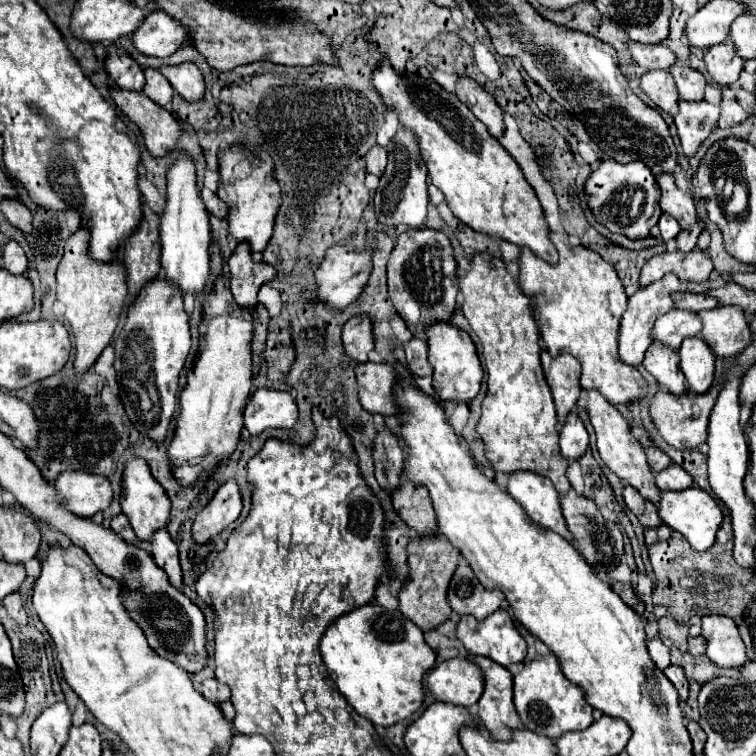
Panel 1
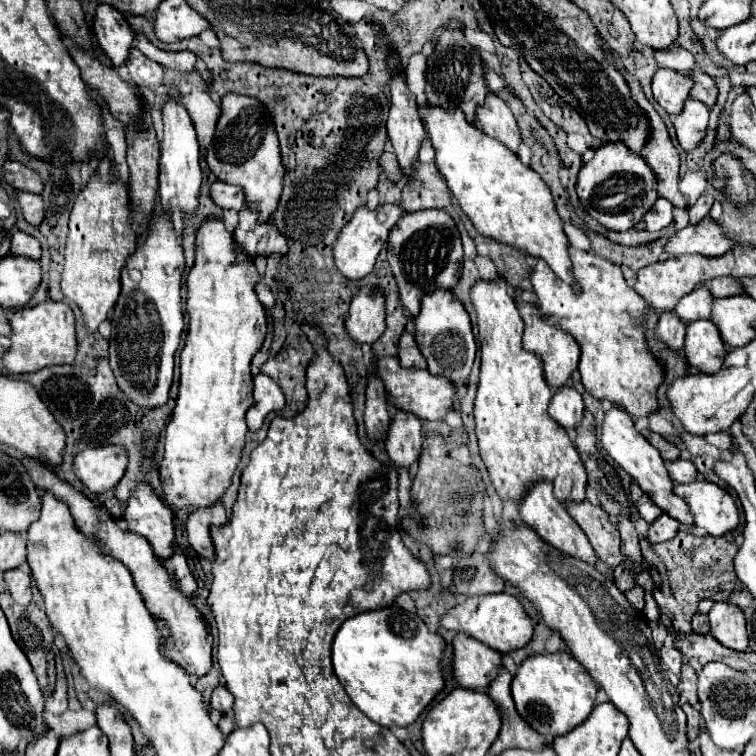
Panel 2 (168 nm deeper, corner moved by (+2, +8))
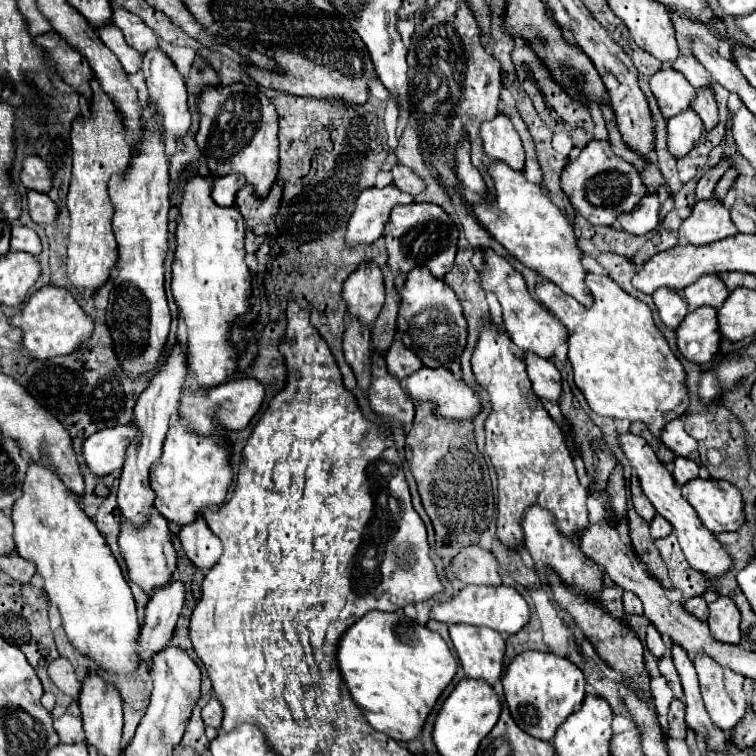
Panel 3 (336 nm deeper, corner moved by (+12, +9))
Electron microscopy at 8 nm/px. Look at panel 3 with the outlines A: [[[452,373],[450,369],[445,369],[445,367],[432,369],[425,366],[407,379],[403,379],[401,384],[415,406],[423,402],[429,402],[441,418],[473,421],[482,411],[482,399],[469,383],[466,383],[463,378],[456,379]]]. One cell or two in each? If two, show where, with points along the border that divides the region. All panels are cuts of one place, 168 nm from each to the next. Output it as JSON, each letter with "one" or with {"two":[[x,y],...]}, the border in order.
{"A":"one"}

